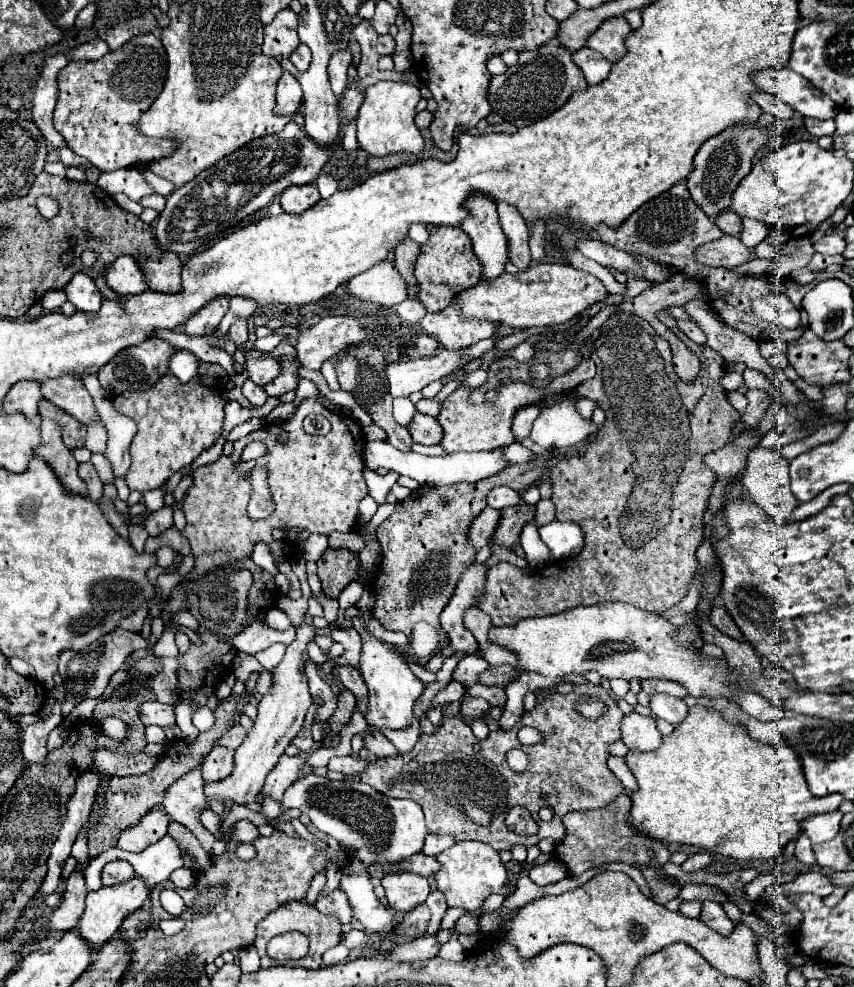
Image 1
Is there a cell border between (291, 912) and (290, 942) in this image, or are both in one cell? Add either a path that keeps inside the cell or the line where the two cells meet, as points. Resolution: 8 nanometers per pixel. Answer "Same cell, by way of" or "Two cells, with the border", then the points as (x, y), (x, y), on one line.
Two cells, with the border (309, 950), (309, 938), (307, 938), (305, 934), (301, 934), (300, 932), (294, 931), (292, 933), (284, 933), (283, 935), (273, 937), (271, 941)

